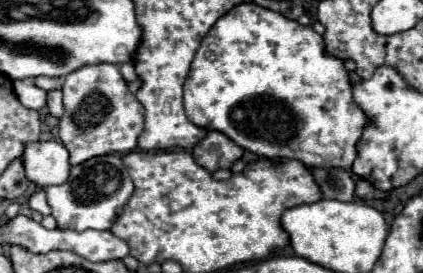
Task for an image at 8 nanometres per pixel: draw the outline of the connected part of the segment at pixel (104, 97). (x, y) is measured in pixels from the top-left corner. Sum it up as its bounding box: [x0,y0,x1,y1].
[59,62,143,166]

